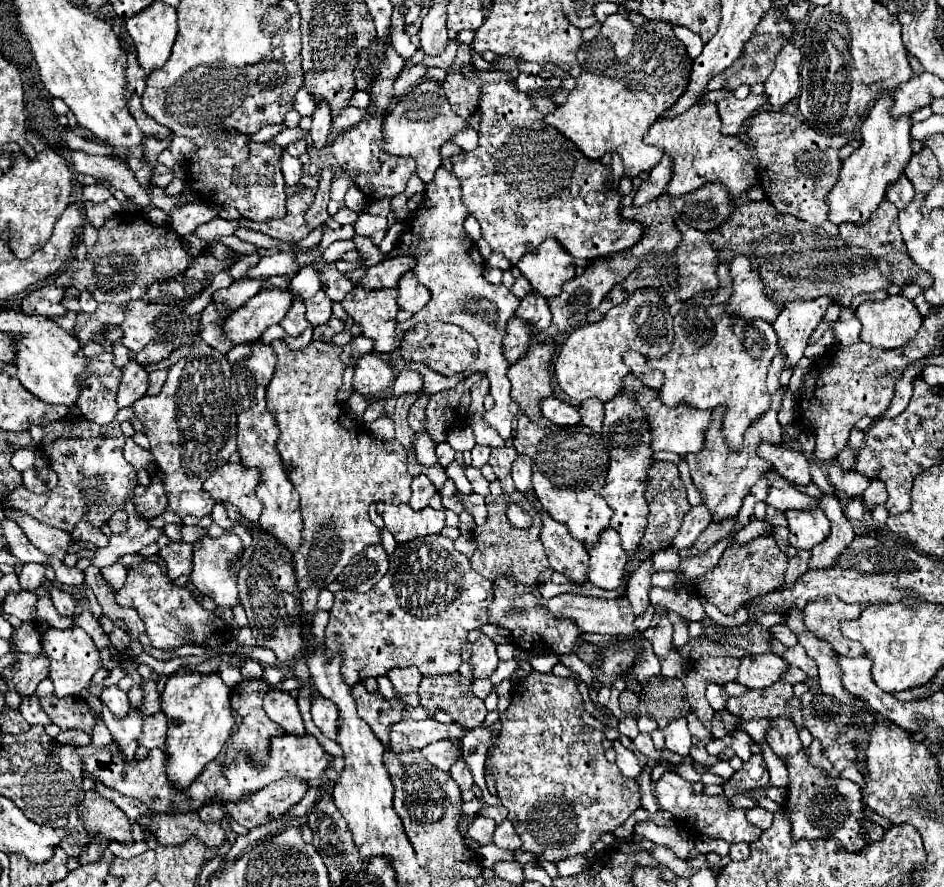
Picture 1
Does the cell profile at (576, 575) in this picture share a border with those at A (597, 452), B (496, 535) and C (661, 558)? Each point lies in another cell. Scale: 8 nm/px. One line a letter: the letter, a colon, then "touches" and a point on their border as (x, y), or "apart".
A: touches (564, 526)
B: touches (542, 543)
C: apart

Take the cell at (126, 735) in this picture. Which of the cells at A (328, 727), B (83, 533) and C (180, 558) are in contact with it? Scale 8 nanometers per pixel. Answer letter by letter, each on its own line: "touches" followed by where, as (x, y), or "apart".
A: apart
B: apart
C: apart

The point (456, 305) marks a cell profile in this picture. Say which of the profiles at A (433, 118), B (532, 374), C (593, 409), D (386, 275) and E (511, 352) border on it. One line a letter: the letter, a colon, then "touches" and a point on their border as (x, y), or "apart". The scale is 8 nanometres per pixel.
A: touches (434, 175)
B: touches (510, 388)
C: apart
D: touches (409, 255)
E: touches (504, 339)

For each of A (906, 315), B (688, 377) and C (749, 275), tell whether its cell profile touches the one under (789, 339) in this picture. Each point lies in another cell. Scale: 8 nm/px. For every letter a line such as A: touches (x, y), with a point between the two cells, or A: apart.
A: apart
B: touches (776, 334)
C: touches (778, 314)

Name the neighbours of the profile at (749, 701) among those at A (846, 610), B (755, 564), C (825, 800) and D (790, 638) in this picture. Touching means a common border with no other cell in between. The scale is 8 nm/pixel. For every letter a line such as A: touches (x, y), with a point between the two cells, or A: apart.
A: apart
B: apart
C: touches (786, 710)
D: apart

